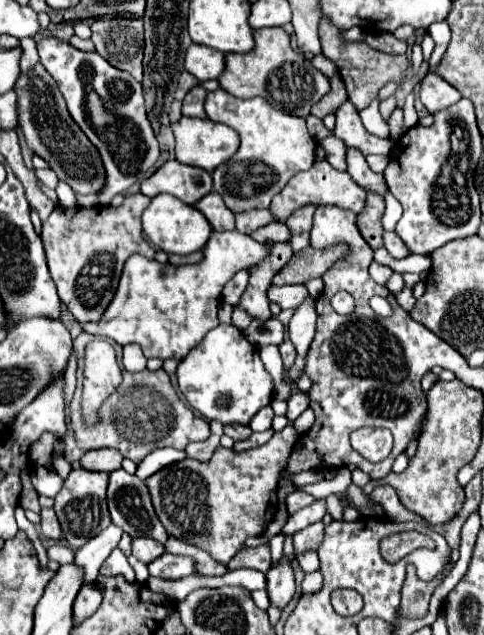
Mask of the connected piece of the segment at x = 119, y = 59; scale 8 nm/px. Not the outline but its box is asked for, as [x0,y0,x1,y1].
[91,17,143,81]

